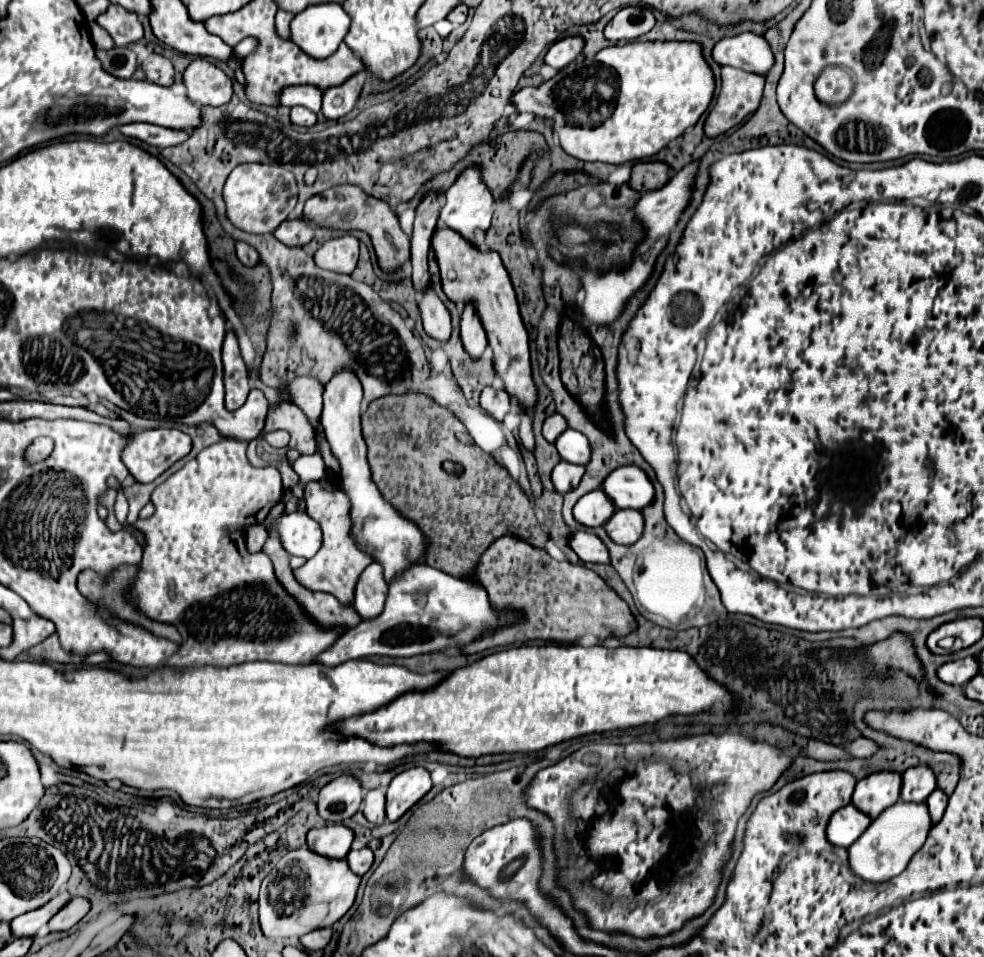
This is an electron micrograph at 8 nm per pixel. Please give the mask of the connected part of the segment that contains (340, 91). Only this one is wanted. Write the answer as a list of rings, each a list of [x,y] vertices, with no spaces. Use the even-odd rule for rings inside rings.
[[[356,72],[344,84],[328,88],[322,98],[322,114],[330,120],[338,120],[338,118],[346,116],[354,108],[358,96],[360,96],[360,90],[364,86],[364,80],[366,80],[366,74]]]

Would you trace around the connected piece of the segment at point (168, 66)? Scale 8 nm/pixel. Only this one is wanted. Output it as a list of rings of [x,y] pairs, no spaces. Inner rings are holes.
[[[150,54],[144,62],[142,62],[142,70],[146,74],[146,80],[160,84],[160,86],[172,86],[174,84],[174,68],[172,62],[164,56],[158,54]]]

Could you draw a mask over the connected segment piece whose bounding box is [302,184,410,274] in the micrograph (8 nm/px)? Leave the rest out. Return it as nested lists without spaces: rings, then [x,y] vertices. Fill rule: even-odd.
[[[336,186],[328,188],[316,196],[312,196],[304,206],[304,220],[318,224],[320,228],[332,228],[332,230],[364,230],[372,246],[376,250],[378,264],[384,264],[384,272],[392,274],[398,268],[402,268],[410,260],[410,240],[402,232],[396,214],[390,210],[386,202],[374,200],[372,196],[366,196],[362,188],[358,186]]]

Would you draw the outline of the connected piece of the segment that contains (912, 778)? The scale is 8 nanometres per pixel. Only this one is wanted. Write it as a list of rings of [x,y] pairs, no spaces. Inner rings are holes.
[[[914,766],[902,774],[902,800],[904,802],[926,802],[936,790],[936,776],[930,766]]]

